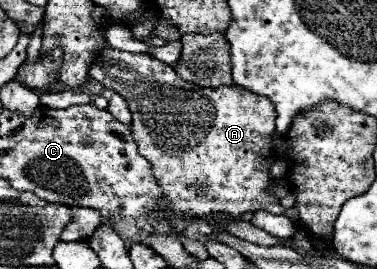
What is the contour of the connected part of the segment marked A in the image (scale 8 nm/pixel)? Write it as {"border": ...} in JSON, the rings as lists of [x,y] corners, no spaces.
{"border":[[[102,48],[94,66],[90,68],[90,76],[112,88],[128,102],[132,110],[132,136],[138,144],[138,152],[148,158],[154,168],[154,176],[164,190],[168,200],[168,208],[172,212],[180,212],[180,216],[198,216],[204,218],[208,214],[228,214],[240,216],[248,210],[268,210],[274,214],[282,214],[284,208],[280,202],[268,194],[268,186],[272,178],[268,170],[274,162],[274,150],[270,146],[270,134],[274,132],[276,110],[270,100],[264,96],[256,96],[240,86],[220,86],[218,90],[200,88],[182,80],[176,70],[150,54],[128,54],[116,48]]]}

